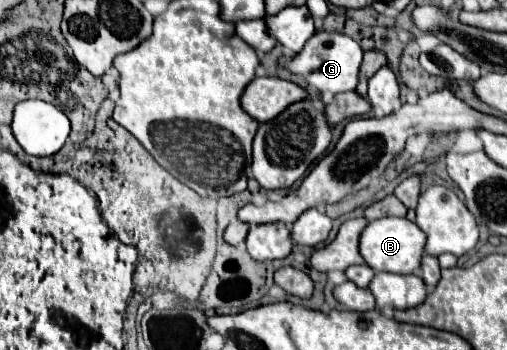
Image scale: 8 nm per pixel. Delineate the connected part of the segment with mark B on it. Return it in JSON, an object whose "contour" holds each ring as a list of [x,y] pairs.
{"contour":[[[379,218],[369,222],[369,226],[361,234],[359,250],[365,262],[377,270],[377,272],[395,272],[395,274],[415,274],[421,268],[421,258],[423,258],[423,242],[427,242],[427,236],[423,230],[415,226],[415,222],[407,218]]]}

